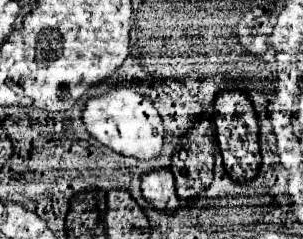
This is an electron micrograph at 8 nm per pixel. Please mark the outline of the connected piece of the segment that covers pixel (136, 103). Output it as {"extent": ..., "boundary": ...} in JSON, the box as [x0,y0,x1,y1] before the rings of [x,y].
{"extent":[81,85,163,159],"boundary":[[[113,85],[109,87],[103,95],[91,97],[83,109],[81,115],[87,131],[105,147],[123,153],[123,155],[133,155],[139,159],[153,159],[161,153],[161,145],[163,145],[163,123],[161,117],[157,113],[157,109],[153,107],[153,103],[137,93],[133,87],[125,87],[125,85]]]}

